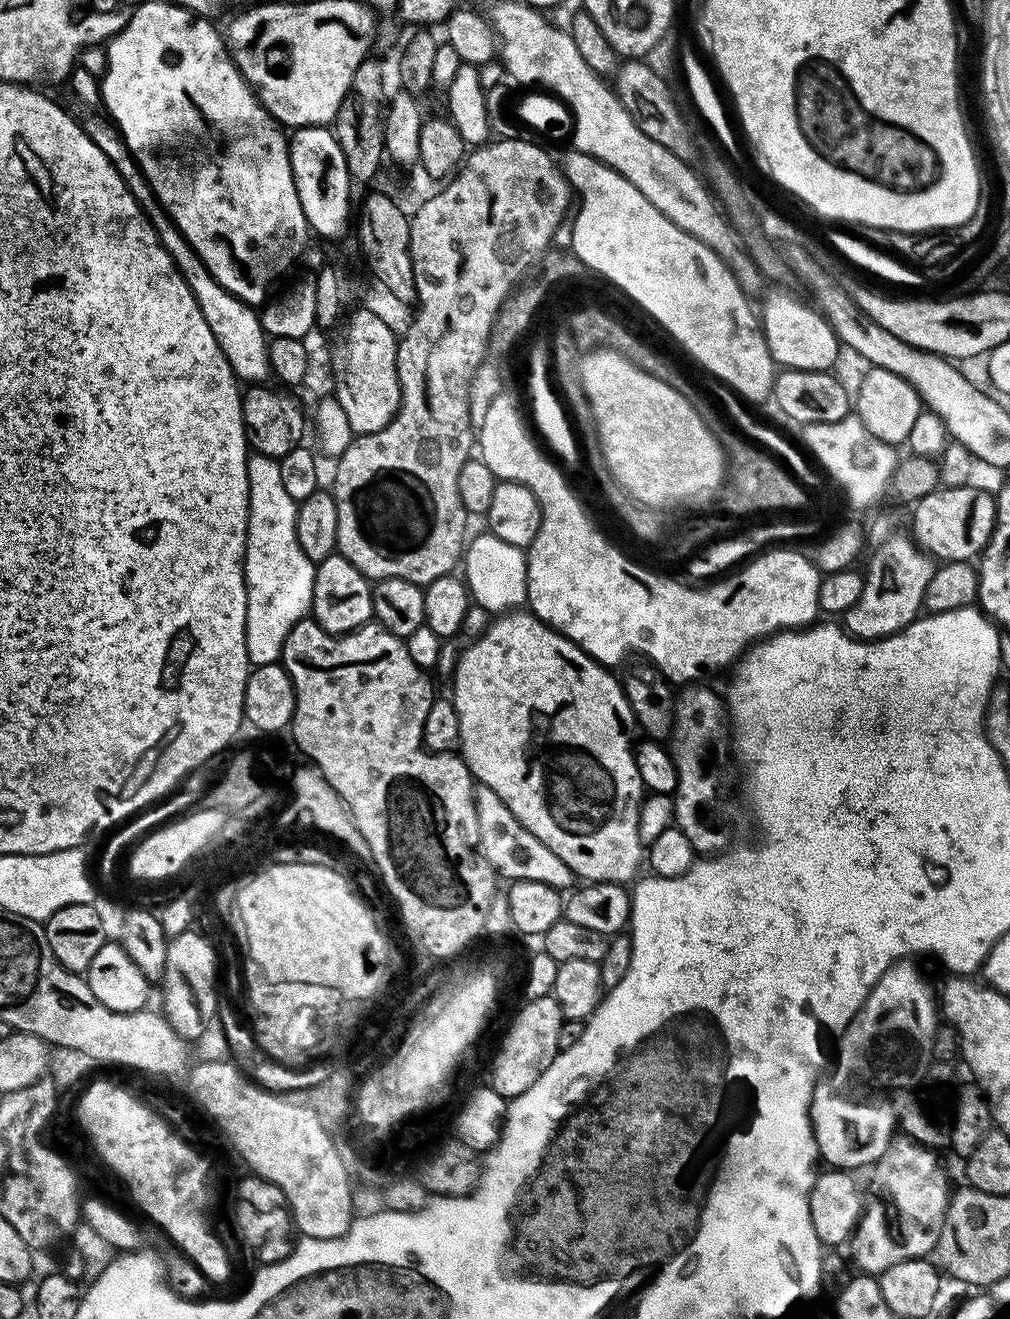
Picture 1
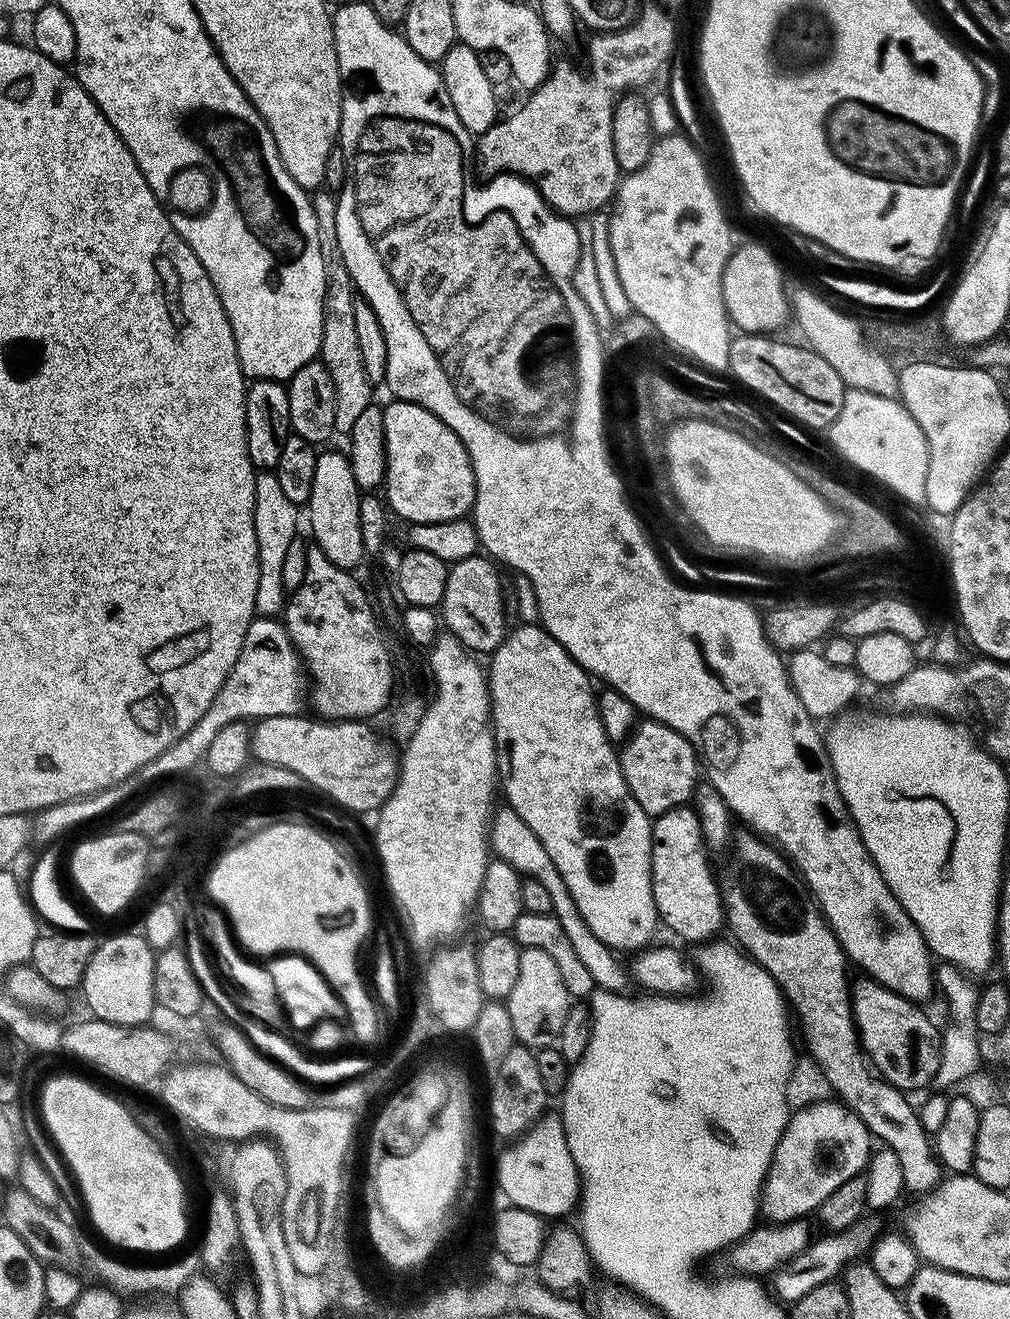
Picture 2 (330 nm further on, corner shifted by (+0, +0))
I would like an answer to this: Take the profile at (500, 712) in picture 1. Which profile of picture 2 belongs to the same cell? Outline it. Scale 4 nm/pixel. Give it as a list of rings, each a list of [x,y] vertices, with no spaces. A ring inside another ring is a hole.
[[[524,622],[519,626],[521,628],[513,627],[505,635],[503,642],[490,656],[490,660],[496,664],[487,665],[486,668],[488,693],[492,699],[492,732],[496,736],[496,766],[503,799],[504,796],[508,799],[505,800],[507,807],[513,808],[518,818],[522,818],[522,822],[526,822],[526,826],[530,826],[530,830],[538,834],[542,846],[546,846],[546,854],[550,854],[558,874],[562,874],[562,882],[566,882],[566,890],[570,890],[570,898],[574,898],[574,906],[578,906],[578,914],[582,914],[586,926],[594,932],[594,938],[601,940],[617,954],[635,954],[653,943],[652,935],[656,932],[656,924],[658,928],[652,889],[652,820],[642,810],[642,806],[634,802],[622,778],[617,749],[612,741],[606,738],[606,730],[602,730],[602,722],[596,709],[597,693],[588,689],[589,673],[585,672],[583,666],[539,623]]]

